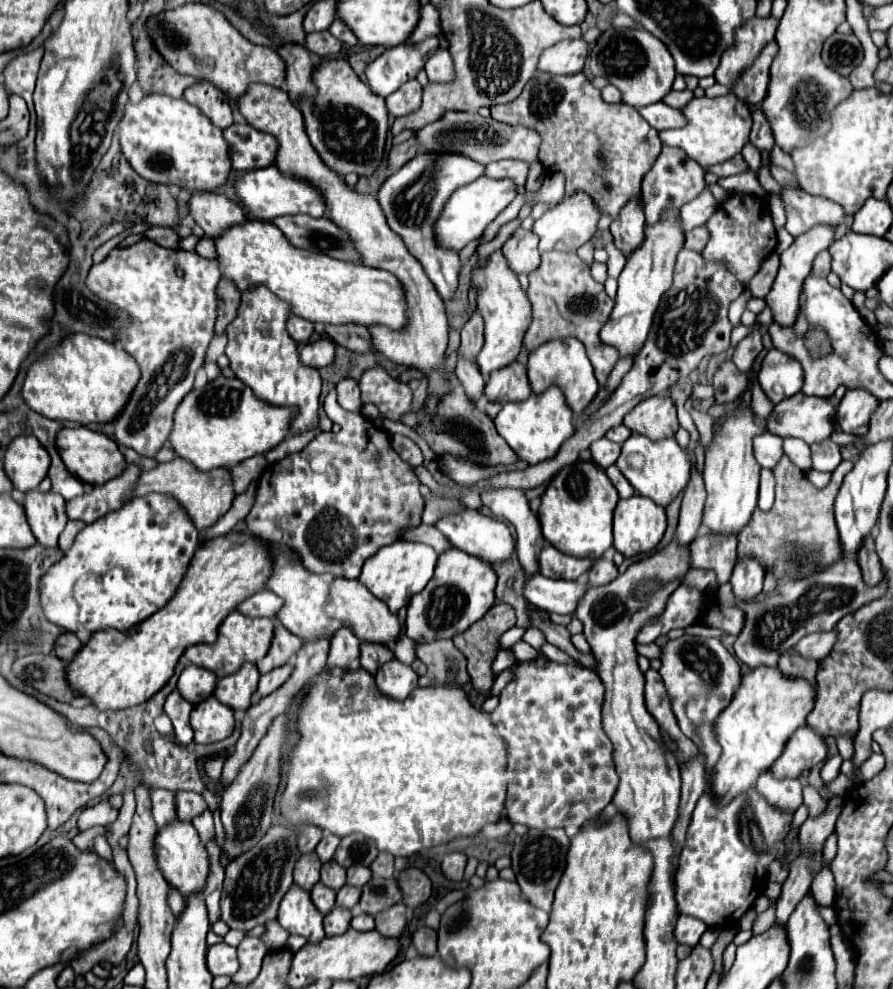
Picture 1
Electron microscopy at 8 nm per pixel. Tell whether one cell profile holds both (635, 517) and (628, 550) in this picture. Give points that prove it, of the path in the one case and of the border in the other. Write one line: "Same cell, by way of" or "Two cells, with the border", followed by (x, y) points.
Same cell, by way of (627, 532)

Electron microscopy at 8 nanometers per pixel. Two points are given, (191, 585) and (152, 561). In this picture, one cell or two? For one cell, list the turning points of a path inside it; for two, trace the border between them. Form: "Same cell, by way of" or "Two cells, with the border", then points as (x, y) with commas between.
Two cells, with the border (112, 630), (115, 629), (117, 632), (127, 633), (134, 625), (139, 625), (144, 619), (148, 619), (156, 611), (162, 609), (180, 586), (200, 543)

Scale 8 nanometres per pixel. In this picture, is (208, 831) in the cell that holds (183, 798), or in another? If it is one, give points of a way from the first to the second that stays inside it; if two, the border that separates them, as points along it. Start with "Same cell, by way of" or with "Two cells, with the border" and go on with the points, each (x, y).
Two cells, with the border (192, 822), (192, 819), (194, 817), (197, 817), (197, 814), (202, 814), (205, 811), (206, 807)

